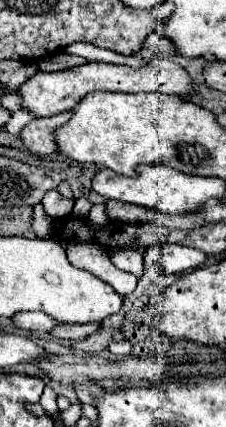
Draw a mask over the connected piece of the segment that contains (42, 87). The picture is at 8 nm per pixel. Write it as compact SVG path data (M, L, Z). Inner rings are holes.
M151 56L145 66L141 68L131 68L131 66L121 66L121 64L105 64L105 62L87 62L83 66L75 66L69 70L61 72L37 72L31 80L27 80L19 92L23 94L23 108L29 112L35 112L37 116L53 116L65 110L71 110L85 94L103 90L103 92L163 92L163 94L173 94L183 100L191 100L195 94L193 90L193 80L187 74L183 66L169 58L161 56Z

